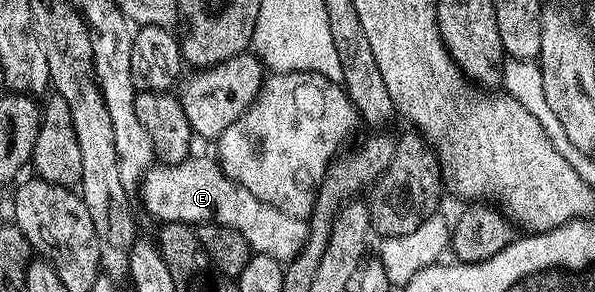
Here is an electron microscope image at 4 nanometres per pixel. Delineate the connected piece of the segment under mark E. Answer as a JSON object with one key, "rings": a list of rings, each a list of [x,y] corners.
{"rings":[[[190,155],[185,161],[174,165],[157,163],[145,170],[143,174],[145,194],[142,195],[141,201],[153,216],[158,217],[158,222],[178,221],[194,227],[215,223],[216,225],[235,227],[235,231],[239,231],[239,235],[243,235],[243,239],[247,239],[253,253],[271,255],[271,259],[282,263],[288,263],[300,255],[301,248],[309,240],[308,220],[292,217],[275,207],[271,207],[267,202],[260,201],[255,195],[251,195],[251,191],[247,191],[247,187],[243,187],[237,181],[232,181],[212,156],[209,156],[210,158],[197,156]]]}

